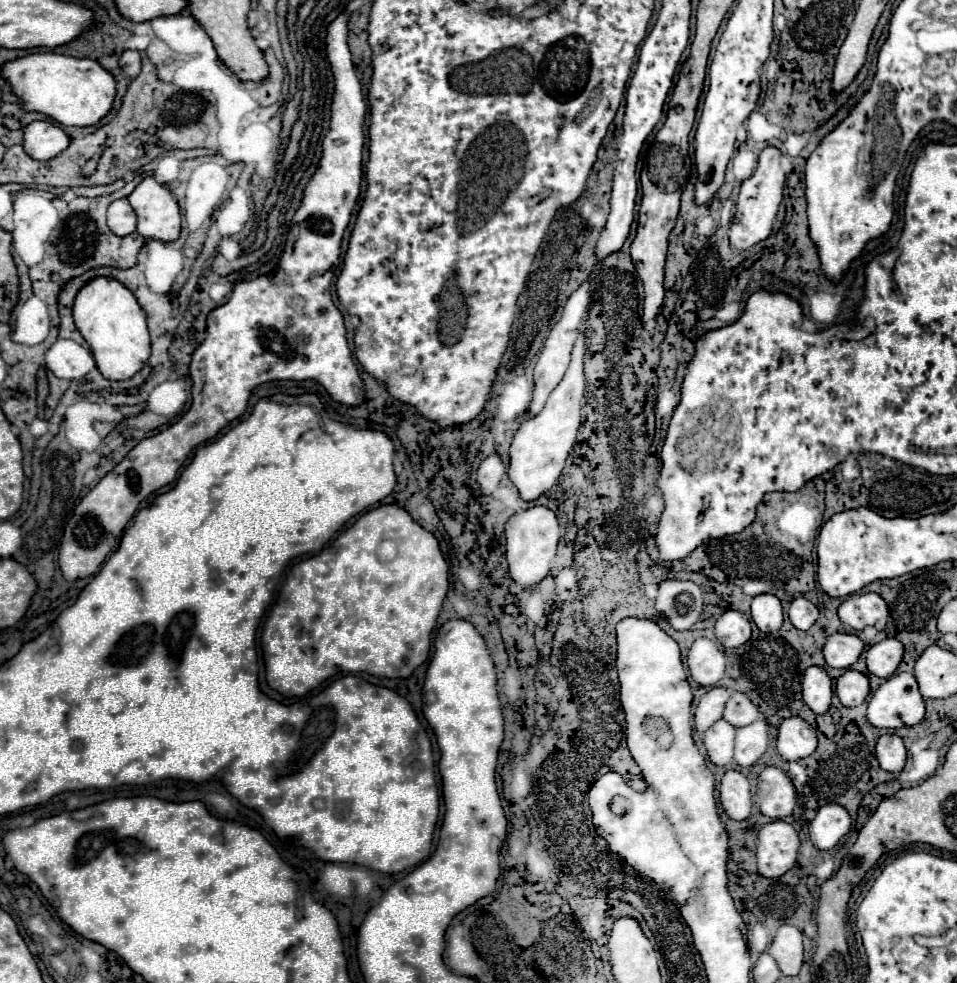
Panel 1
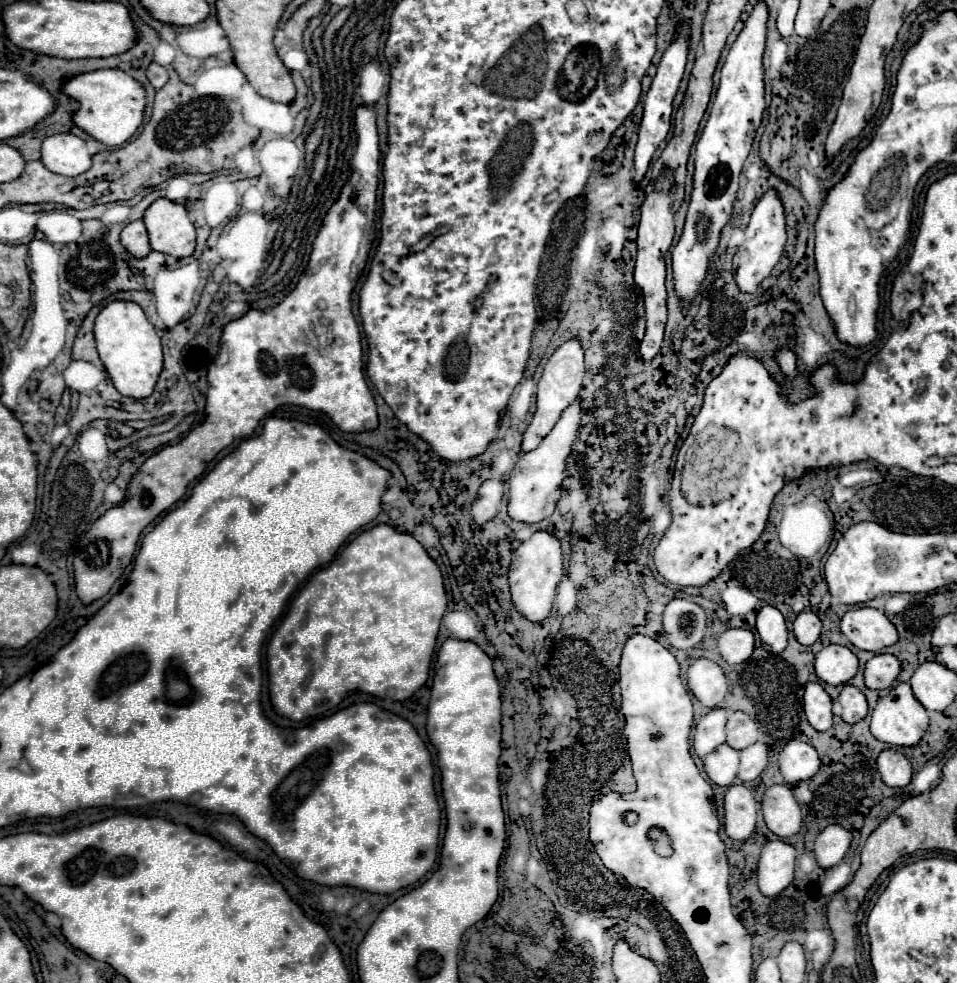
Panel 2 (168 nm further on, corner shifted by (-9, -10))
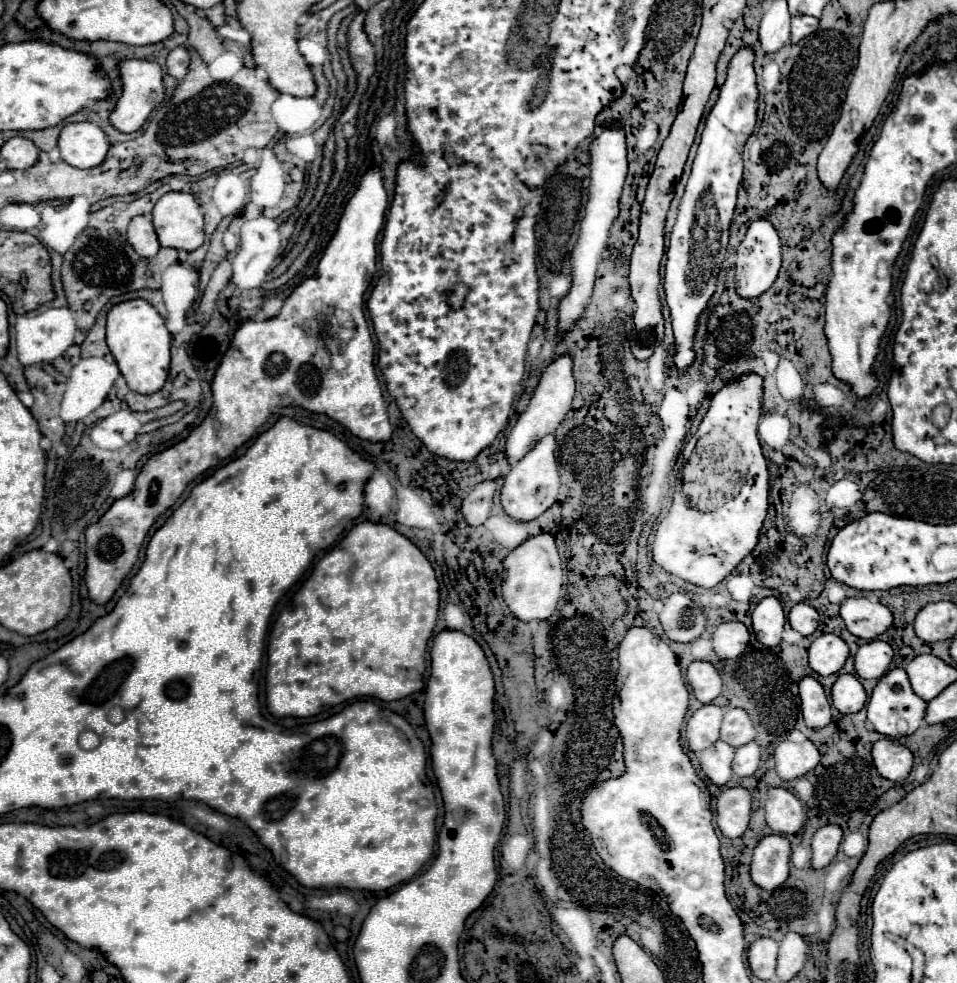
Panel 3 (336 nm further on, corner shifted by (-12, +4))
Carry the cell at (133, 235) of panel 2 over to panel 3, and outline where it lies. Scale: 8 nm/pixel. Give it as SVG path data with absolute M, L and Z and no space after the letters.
M142 214L136 216L128 226L128 242L142 258L152 258L160 250L160 242L156 236L156 230L152 226L152 216Z

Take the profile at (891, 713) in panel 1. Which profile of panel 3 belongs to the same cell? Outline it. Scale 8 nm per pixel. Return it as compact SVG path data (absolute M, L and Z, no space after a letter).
M894 668L880 678L880 682L876 684L876 688L868 700L868 706L866 706L866 718L872 722L874 730L878 734L882 734L886 738L894 738L894 740L914 734L922 726L924 714L926 714L926 702L912 692L910 680L902 668Z

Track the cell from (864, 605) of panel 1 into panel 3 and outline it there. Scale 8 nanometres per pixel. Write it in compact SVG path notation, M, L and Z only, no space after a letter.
M846 598L840 606L840 616L846 630L864 640L874 640L892 624L890 610L884 604L866 598Z

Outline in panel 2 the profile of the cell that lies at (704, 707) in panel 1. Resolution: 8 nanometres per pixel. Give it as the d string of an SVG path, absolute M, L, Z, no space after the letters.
M713 708L697 722L695 736L693 736L693 746L697 756L703 758L725 742L727 716L729 716L727 708Z

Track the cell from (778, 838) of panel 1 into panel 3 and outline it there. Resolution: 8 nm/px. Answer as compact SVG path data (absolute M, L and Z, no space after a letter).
M764 836L754 848L750 862L752 882L762 890L774 890L788 878L790 842L786 836Z

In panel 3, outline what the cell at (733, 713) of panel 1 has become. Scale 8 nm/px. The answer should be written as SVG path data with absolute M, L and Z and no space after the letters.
M730 708L724 714L724 722L720 728L720 740L738 748L754 740L754 726L750 716L742 708Z

